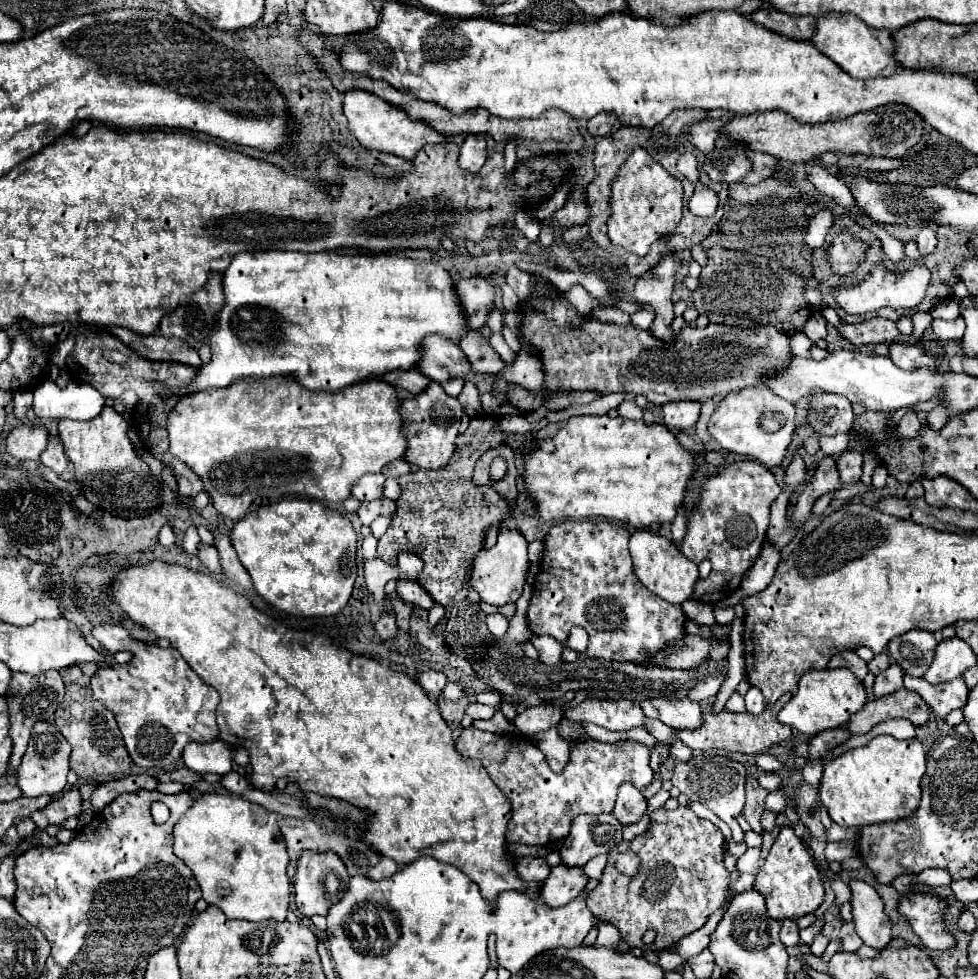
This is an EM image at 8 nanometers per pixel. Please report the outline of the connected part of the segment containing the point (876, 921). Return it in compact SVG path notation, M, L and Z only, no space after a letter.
M852 880L850 890L856 934L864 940L864 944L876 948L878 952L884 950L884 946L892 940L892 922L884 912L880 896L862 880Z

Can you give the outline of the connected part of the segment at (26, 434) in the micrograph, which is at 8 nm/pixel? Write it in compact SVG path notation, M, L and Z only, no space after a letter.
M36 424L16 426L6 438L6 452L16 460L38 460L48 446L48 428Z

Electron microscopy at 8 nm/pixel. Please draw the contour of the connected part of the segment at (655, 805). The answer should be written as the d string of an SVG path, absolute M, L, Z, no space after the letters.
M660 790L660 792L656 792L650 800L648 800L648 814L652 816L652 812L654 810L658 810L658 808L662 808L664 806L664 802L670 798L670 794L666 792L666 790Z

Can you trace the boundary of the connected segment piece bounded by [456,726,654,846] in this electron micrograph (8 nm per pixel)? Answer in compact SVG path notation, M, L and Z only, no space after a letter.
M472 726L462 730L456 748L464 758L480 760L492 782L510 800L512 818L508 822L506 842L526 846L546 846L566 838L572 816L582 812L612 812L616 792L622 782L630 782L638 790L644 790L654 778L650 768L650 750L638 742L626 742L622 746L576 746L570 750L568 764L558 774L552 772L546 756L534 742L522 742L522 746L514 748L514 744L504 736Z

